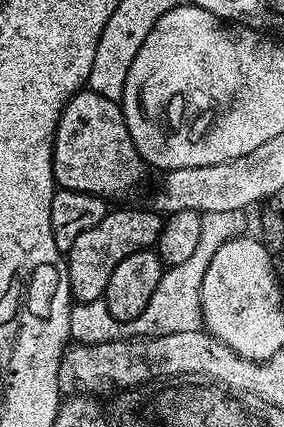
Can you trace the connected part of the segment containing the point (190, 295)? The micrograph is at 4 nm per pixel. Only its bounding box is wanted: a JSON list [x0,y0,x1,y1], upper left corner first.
[127,210,248,336]

